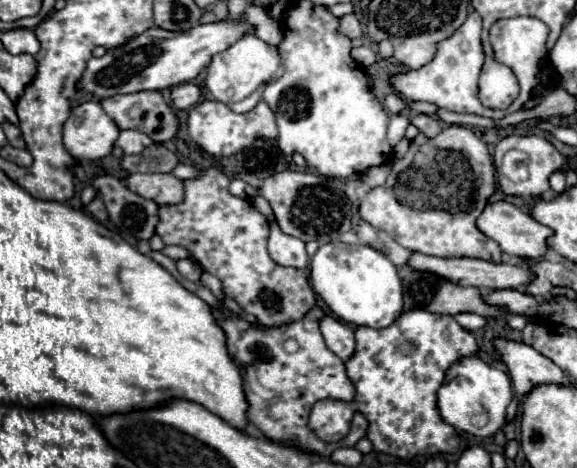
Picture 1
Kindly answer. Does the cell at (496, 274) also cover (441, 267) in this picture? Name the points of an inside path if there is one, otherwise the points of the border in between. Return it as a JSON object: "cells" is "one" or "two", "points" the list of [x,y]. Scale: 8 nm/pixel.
{"cells":"one","points":[[492,274]]}

